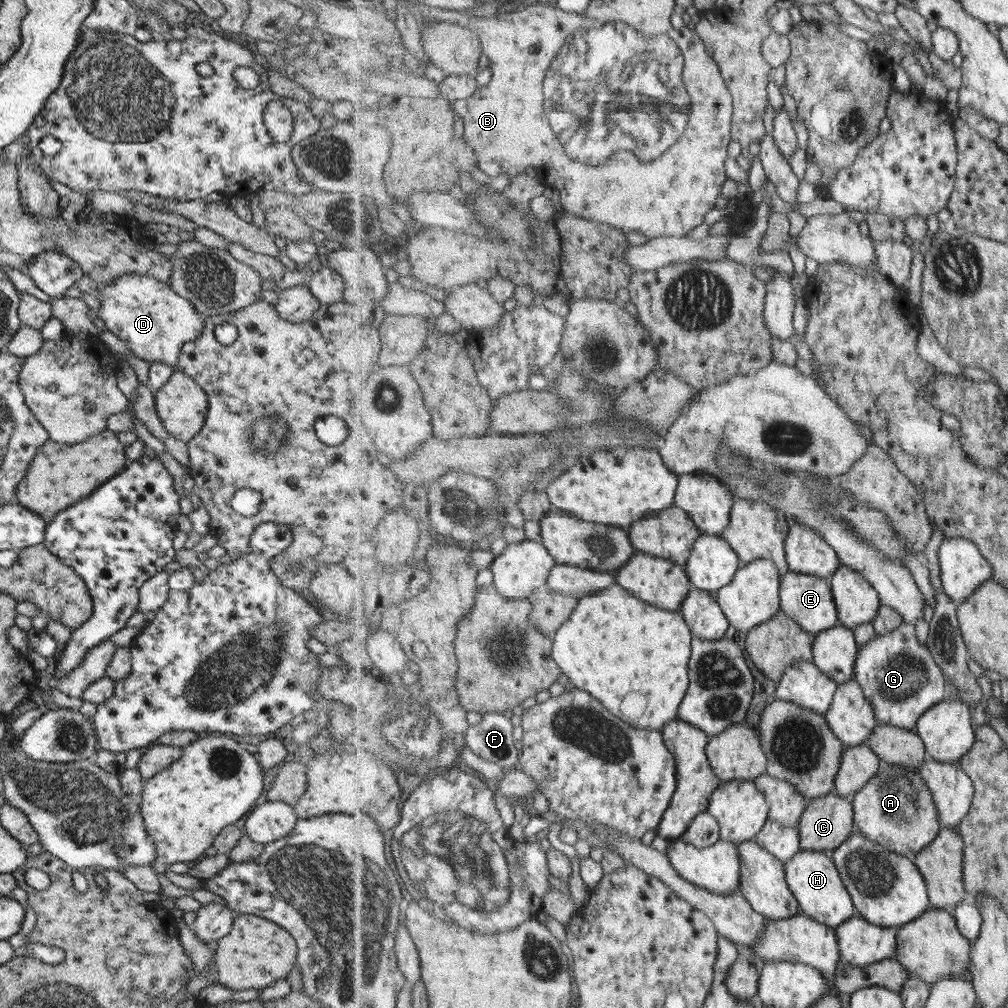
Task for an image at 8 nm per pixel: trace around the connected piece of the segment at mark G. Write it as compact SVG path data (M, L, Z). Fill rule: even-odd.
M904 623L887 635L877 634L871 643L859 646L855 674L880 723L915 730L925 712L948 699L944 672L928 646L919 642L913 623Z

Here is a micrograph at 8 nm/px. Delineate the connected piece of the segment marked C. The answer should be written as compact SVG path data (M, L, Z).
M836 792L807 802L804 815L800 820L800 846L805 851L833 852L839 848L854 832L853 804L851 798L841 797Z

